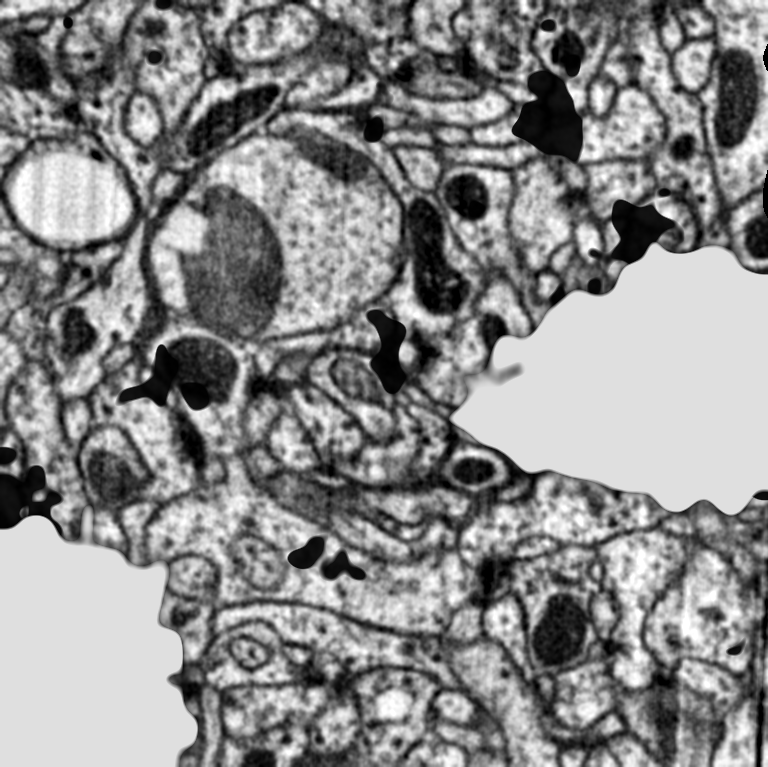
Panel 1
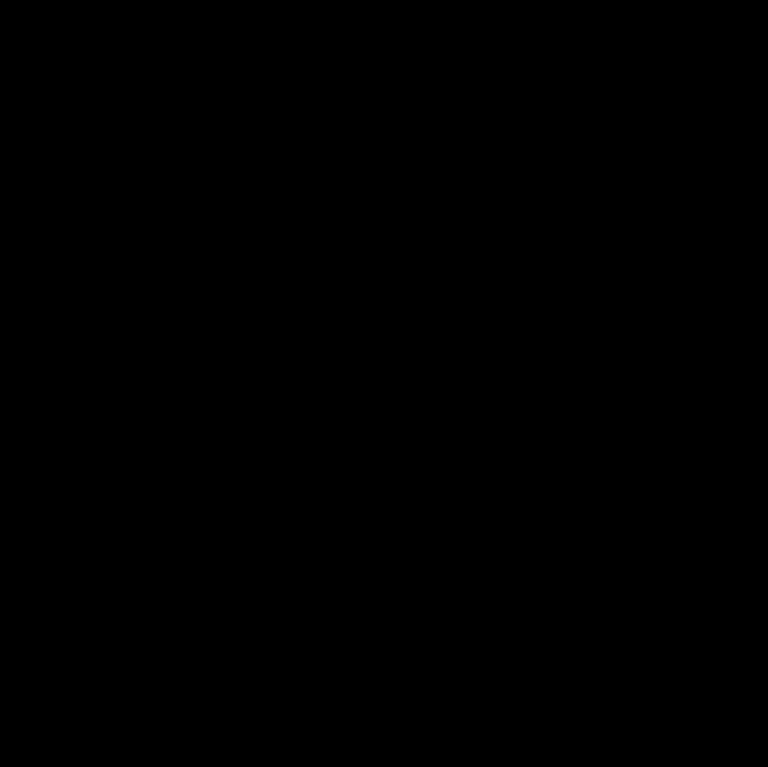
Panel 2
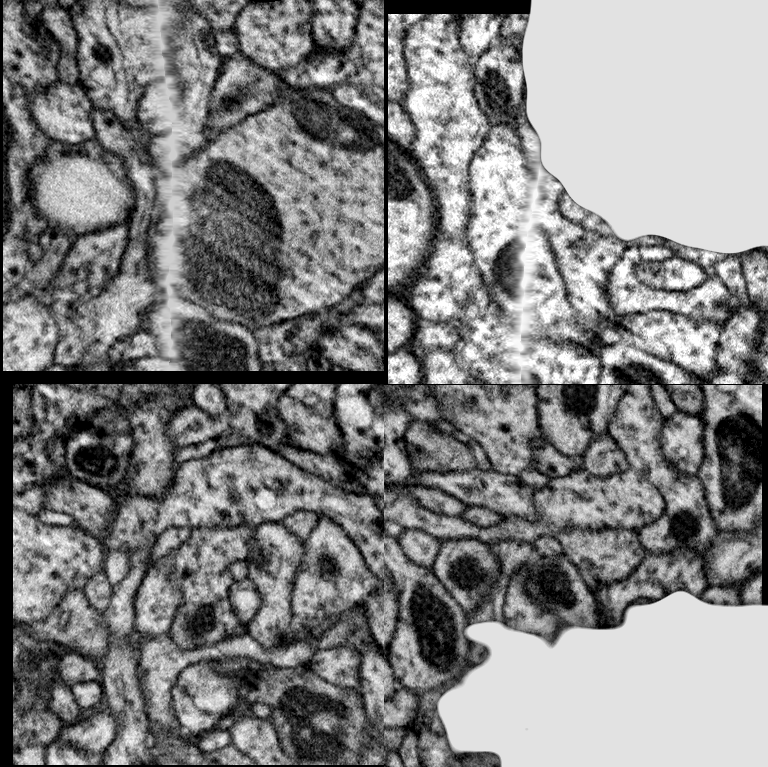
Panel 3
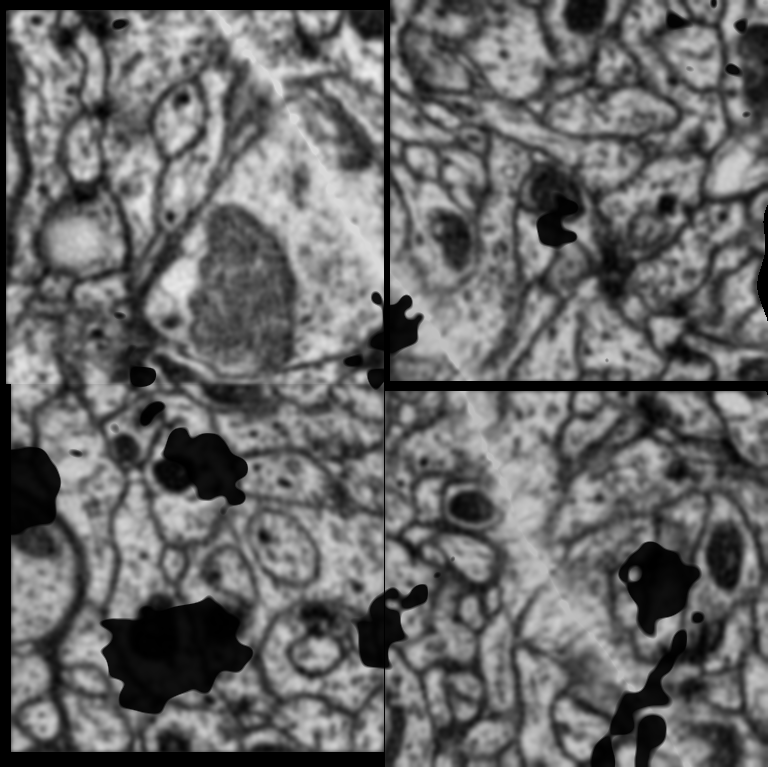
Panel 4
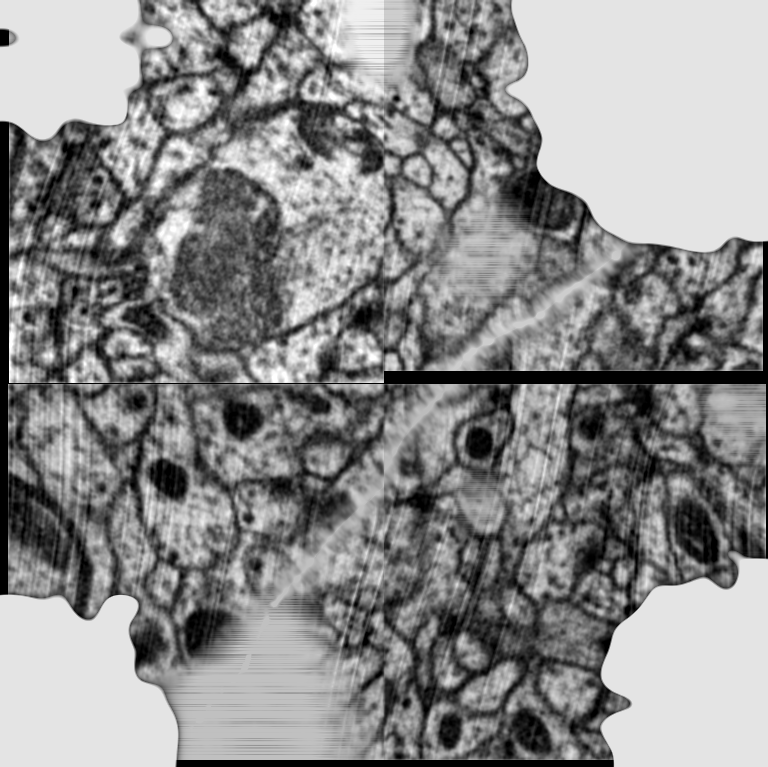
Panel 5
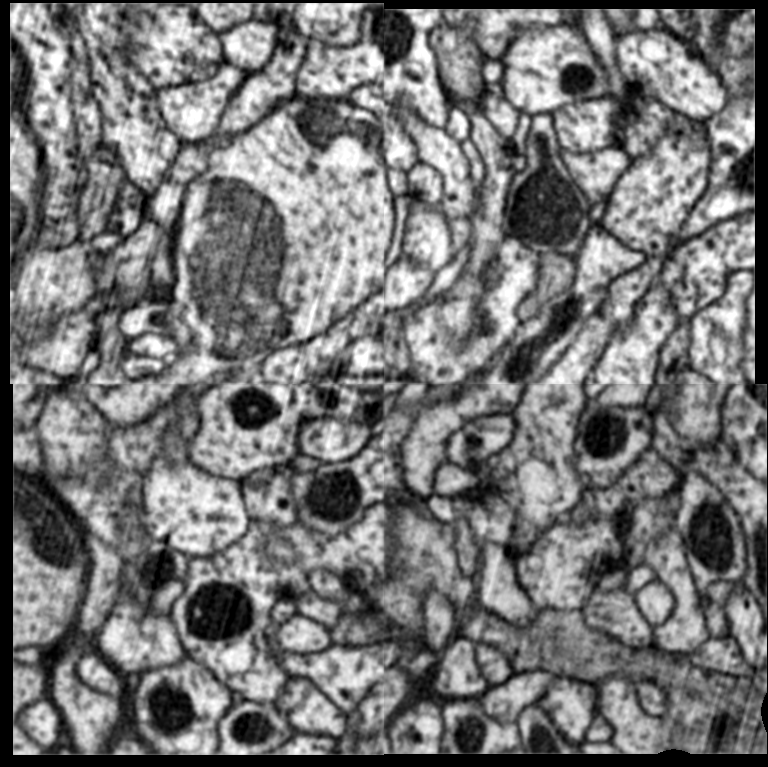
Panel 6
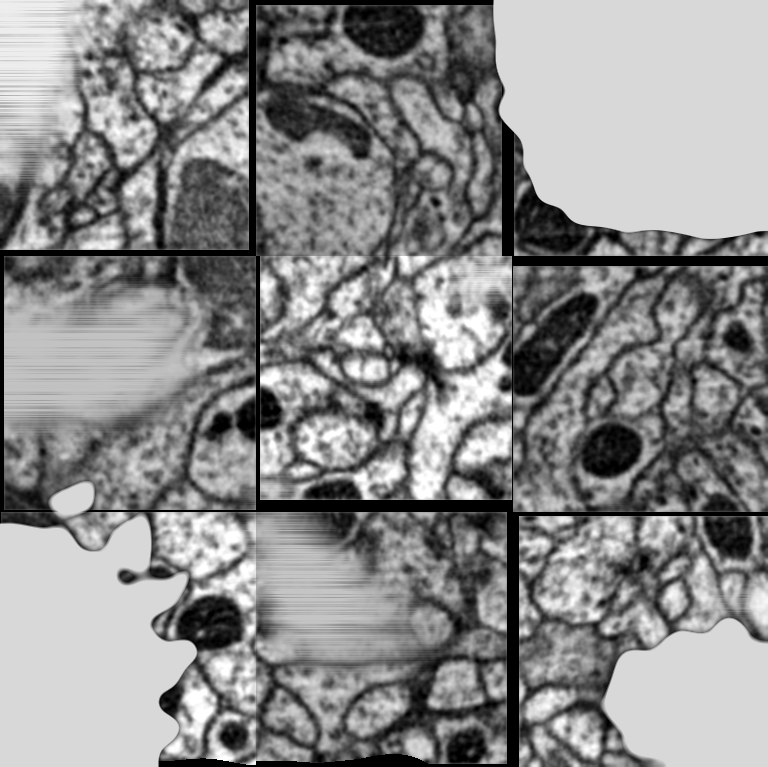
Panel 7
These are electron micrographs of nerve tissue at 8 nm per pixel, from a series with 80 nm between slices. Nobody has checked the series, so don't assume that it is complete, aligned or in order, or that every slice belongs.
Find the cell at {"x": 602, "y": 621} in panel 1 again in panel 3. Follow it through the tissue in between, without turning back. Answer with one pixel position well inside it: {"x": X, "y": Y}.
{"x": 245, "y": 599}

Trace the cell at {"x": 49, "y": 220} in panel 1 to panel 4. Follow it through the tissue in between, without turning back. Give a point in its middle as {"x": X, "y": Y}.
{"x": 85, "y": 234}

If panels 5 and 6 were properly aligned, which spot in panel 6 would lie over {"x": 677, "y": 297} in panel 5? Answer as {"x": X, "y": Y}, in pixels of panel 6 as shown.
{"x": 660, "y": 322}

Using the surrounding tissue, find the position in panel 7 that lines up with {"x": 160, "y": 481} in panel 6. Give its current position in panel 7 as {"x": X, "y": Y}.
{"x": 160, "y": 503}

